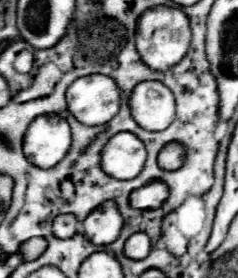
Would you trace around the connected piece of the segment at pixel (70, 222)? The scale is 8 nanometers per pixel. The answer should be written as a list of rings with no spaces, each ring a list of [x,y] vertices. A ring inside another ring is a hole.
[[[60,214],[54,218],[52,230],[56,238],[70,238],[78,232],[78,220],[74,214]]]

